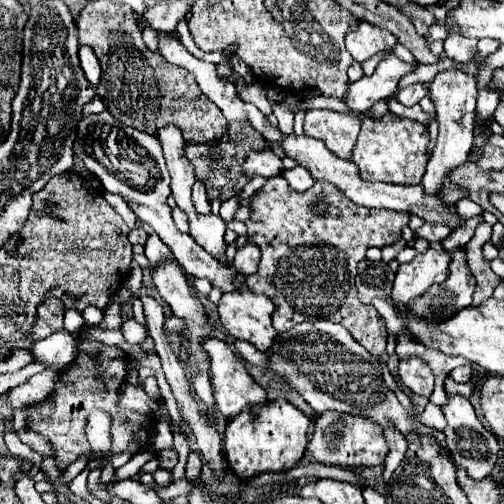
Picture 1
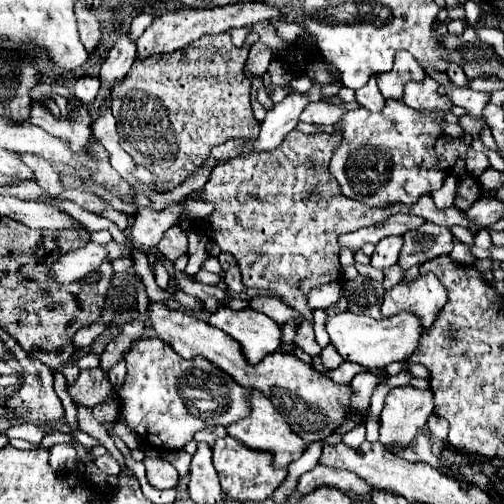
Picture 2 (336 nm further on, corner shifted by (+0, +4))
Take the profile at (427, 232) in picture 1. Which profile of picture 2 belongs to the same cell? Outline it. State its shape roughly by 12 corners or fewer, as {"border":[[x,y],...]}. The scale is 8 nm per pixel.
{"border":[[434,223],[404,233],[398,265],[408,271],[452,251],[452,233]]}

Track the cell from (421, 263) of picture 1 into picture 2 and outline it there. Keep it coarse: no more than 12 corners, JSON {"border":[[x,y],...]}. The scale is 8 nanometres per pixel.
{"border":[[420,275],[386,291],[382,317],[412,311],[424,333],[434,325],[446,289]]}

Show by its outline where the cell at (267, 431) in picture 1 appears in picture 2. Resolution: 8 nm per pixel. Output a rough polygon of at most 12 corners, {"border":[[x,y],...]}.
{"border":[[230,435],[216,439],[222,491],[240,503],[266,501],[286,479],[272,455]]}

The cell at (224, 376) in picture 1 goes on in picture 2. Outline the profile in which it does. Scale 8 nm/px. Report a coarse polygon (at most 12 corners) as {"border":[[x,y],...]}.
{"border":[[260,391],[250,417],[228,435],[270,453],[276,469],[300,459],[306,443]]}

